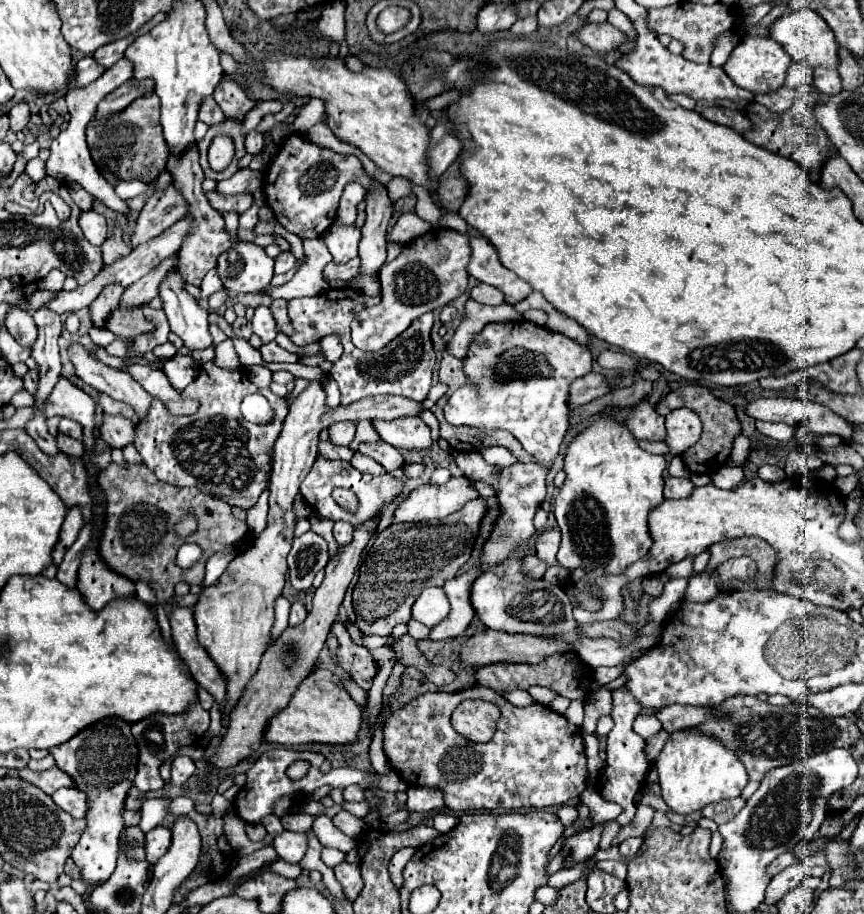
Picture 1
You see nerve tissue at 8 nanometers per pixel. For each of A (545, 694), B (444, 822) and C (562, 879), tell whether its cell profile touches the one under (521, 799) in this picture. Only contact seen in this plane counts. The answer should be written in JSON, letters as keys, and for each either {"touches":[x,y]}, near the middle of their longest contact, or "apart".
{"A":{"touches":[541,703]},"B":{"touches":[451,811]},"C":"apart"}

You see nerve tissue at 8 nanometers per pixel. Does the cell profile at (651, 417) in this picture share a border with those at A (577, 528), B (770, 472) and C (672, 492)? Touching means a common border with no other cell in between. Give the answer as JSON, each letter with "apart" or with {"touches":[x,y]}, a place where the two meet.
{"A":{"touches":[630,431]},"B":"apart","C":"apart"}

